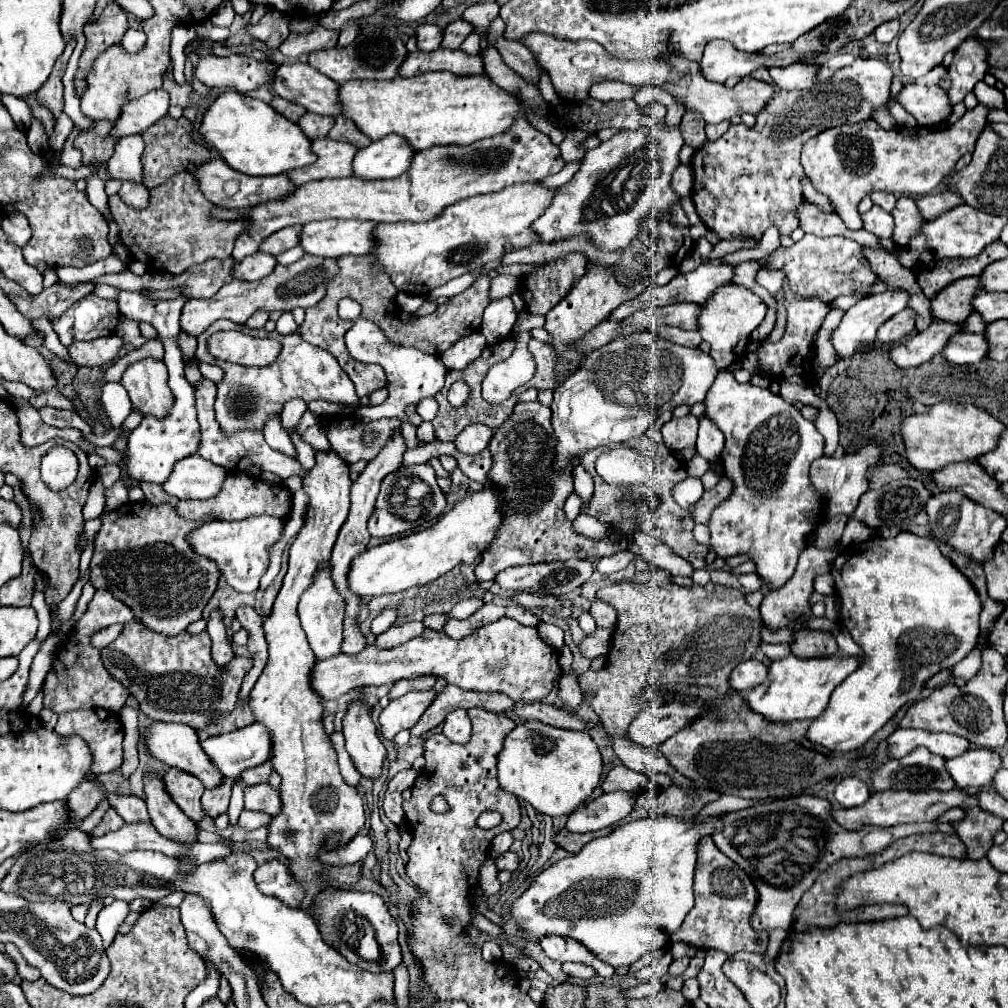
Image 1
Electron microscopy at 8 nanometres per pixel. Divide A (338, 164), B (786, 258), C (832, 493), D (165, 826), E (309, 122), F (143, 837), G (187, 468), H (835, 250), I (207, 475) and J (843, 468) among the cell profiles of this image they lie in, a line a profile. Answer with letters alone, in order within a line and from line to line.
A
B H
C J
D
E
F
G I

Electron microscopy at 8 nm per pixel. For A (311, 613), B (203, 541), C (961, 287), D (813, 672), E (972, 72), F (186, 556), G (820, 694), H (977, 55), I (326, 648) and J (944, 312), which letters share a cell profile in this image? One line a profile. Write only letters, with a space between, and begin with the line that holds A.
A I
B
C J
D G
E H
F

